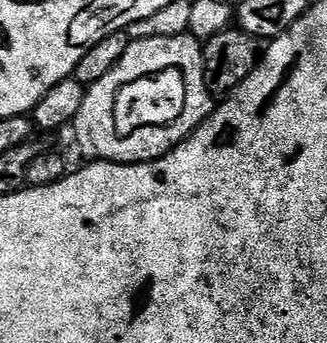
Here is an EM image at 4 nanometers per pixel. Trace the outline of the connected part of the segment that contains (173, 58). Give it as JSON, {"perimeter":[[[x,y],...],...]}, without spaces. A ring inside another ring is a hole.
{"perimeter":[[[184,34],[182,36],[175,37],[151,37],[145,39],[137,39],[132,40],[129,43],[129,46],[125,53],[123,54],[123,58],[116,63],[114,69],[107,74],[107,78],[99,78],[99,82],[95,82],[94,84],[88,85],[85,97],[83,98],[83,106],[79,109],[79,114],[73,119],[73,123],[71,125],[71,132],[74,132],[77,135],[77,144],[81,147],[81,152],[93,162],[108,162],[111,164],[146,164],[149,160],[157,160],[161,156],[167,155],[173,148],[176,148],[177,145],[181,144],[186,138],[192,134],[194,130],[199,127],[202,122],[209,117],[209,115],[213,112],[215,107],[215,97],[209,93],[209,87],[207,86],[207,82],[205,81],[205,53],[203,51],[202,41],[196,36],[192,34]],[[171,64],[177,64],[177,66],[183,66],[183,70],[185,70],[185,74],[187,74],[187,80],[191,80],[191,84],[189,84],[189,106],[187,108],[111,108],[113,106],[113,94],[115,94],[115,90],[119,90],[119,88],[125,88],[127,90],[127,86],[131,86],[131,84],[135,83],[136,80],[147,80],[145,76],[141,76],[141,74],[153,74],[155,78],[159,78],[161,74],[167,74],[167,72],[163,72],[161,68],[167,68],[167,66],[171,66]]]}

